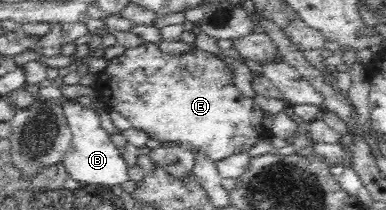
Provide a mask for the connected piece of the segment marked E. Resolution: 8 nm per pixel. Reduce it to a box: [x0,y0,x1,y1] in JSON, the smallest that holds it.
[96,42,266,163]

